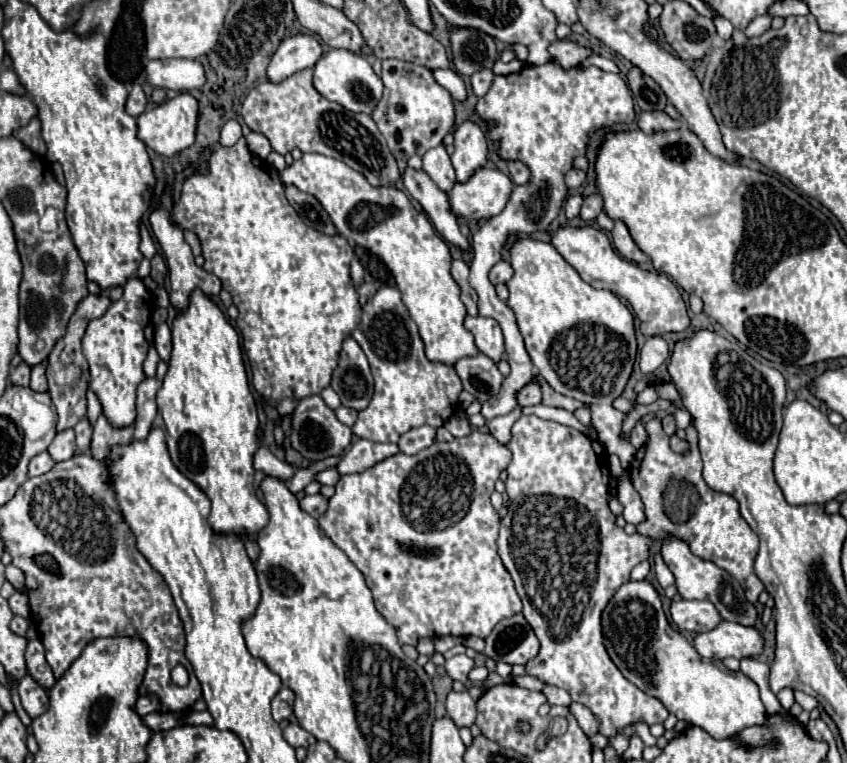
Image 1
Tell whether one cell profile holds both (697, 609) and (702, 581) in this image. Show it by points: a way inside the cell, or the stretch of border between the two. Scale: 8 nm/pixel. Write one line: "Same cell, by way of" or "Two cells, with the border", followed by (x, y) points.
Two cells, with the border (683, 599), (707, 600), (708, 602), (711, 602), (716, 607), (716, 610), (718, 610), (718, 612), (720, 613), (720, 616), (723, 618), (723, 621)

